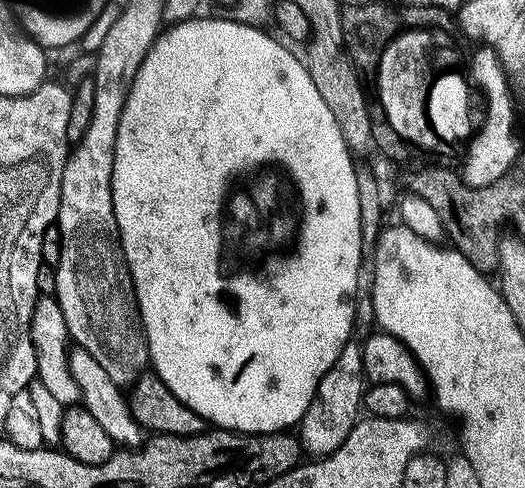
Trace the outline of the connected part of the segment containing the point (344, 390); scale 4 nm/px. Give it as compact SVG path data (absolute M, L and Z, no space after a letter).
M349 344L338 356L334 368L326 372L316 390L316 399L310 404L303 422L298 427L298 437L307 453L313 459L328 458L354 432L356 423L361 421L362 411L366 406L366 375L364 372L364 351L359 345Z

